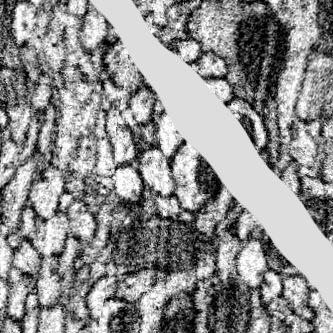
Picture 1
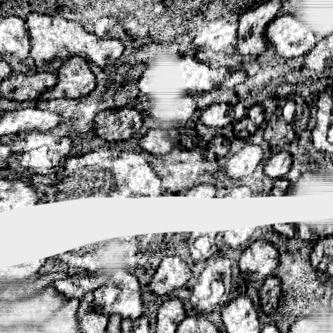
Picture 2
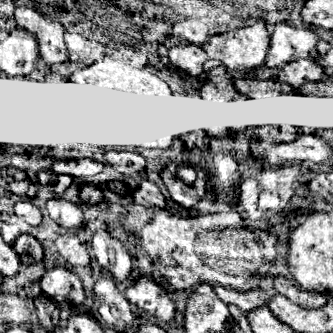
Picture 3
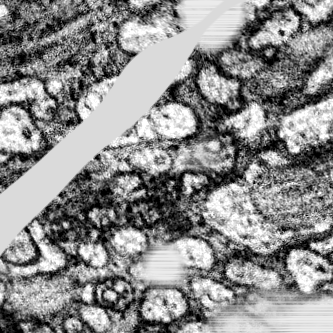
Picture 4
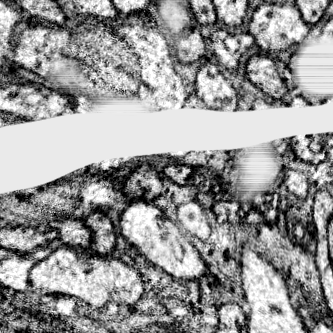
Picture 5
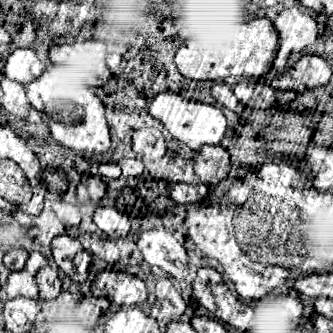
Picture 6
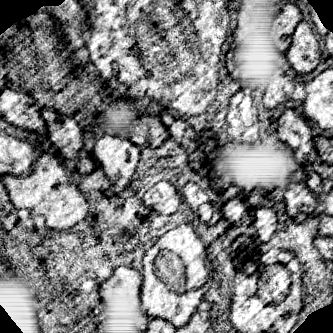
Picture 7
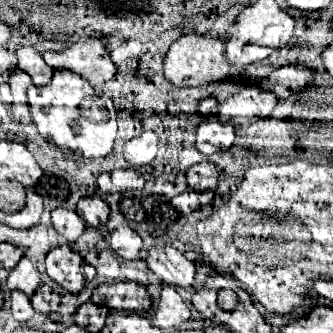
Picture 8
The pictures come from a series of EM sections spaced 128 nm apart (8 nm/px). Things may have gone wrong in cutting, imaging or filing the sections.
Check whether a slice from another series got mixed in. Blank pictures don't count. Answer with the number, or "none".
1

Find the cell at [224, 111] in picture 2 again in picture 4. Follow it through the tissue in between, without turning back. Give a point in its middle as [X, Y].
[120, 187]

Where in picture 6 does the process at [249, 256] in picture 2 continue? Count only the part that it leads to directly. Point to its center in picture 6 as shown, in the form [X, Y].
[119, 287]

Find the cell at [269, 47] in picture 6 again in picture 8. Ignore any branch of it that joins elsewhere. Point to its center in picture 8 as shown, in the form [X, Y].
[192, 62]

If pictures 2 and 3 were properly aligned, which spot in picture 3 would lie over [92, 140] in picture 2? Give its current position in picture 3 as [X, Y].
[208, 202]

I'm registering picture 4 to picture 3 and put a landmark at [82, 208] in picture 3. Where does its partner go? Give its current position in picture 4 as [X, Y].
[137, 227]

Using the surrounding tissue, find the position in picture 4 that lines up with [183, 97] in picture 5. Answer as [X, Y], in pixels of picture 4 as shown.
[213, 225]

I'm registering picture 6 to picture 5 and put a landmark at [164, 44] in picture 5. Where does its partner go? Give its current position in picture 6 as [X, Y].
[223, 274]

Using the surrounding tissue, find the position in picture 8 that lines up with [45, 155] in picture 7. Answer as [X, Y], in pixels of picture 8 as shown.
[244, 72]

